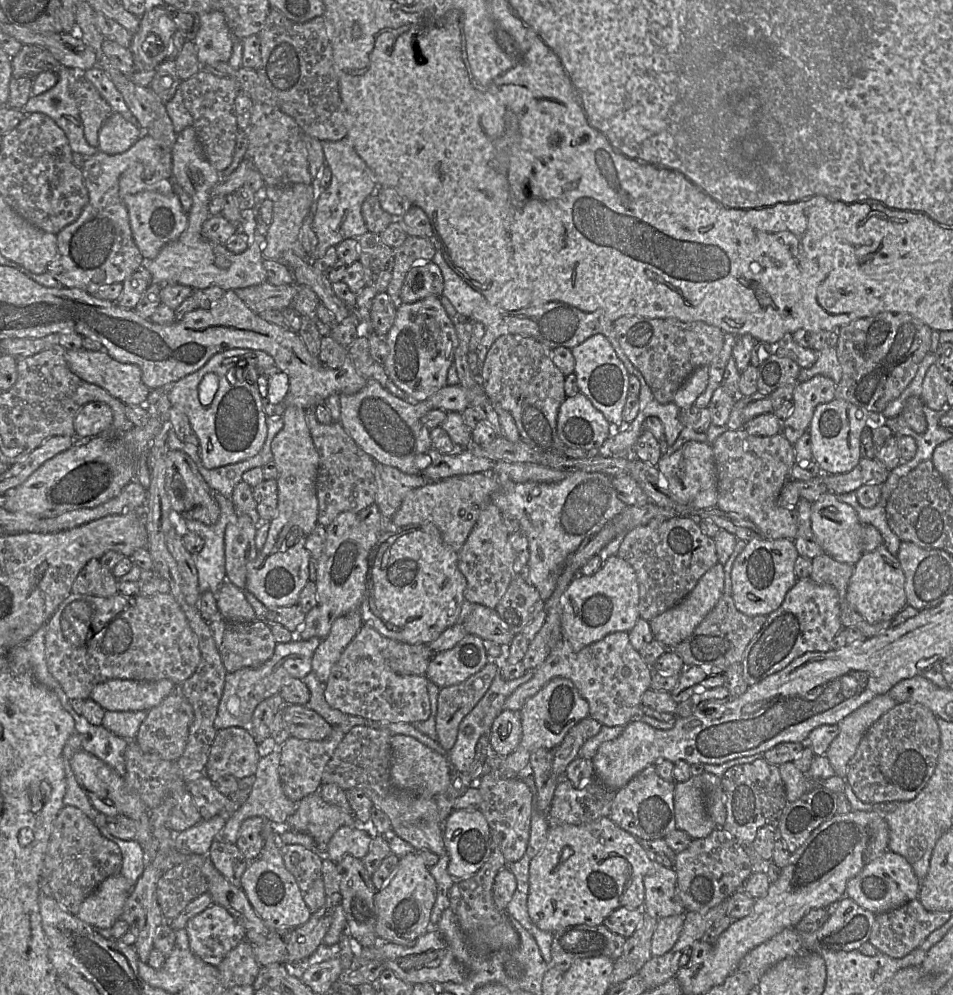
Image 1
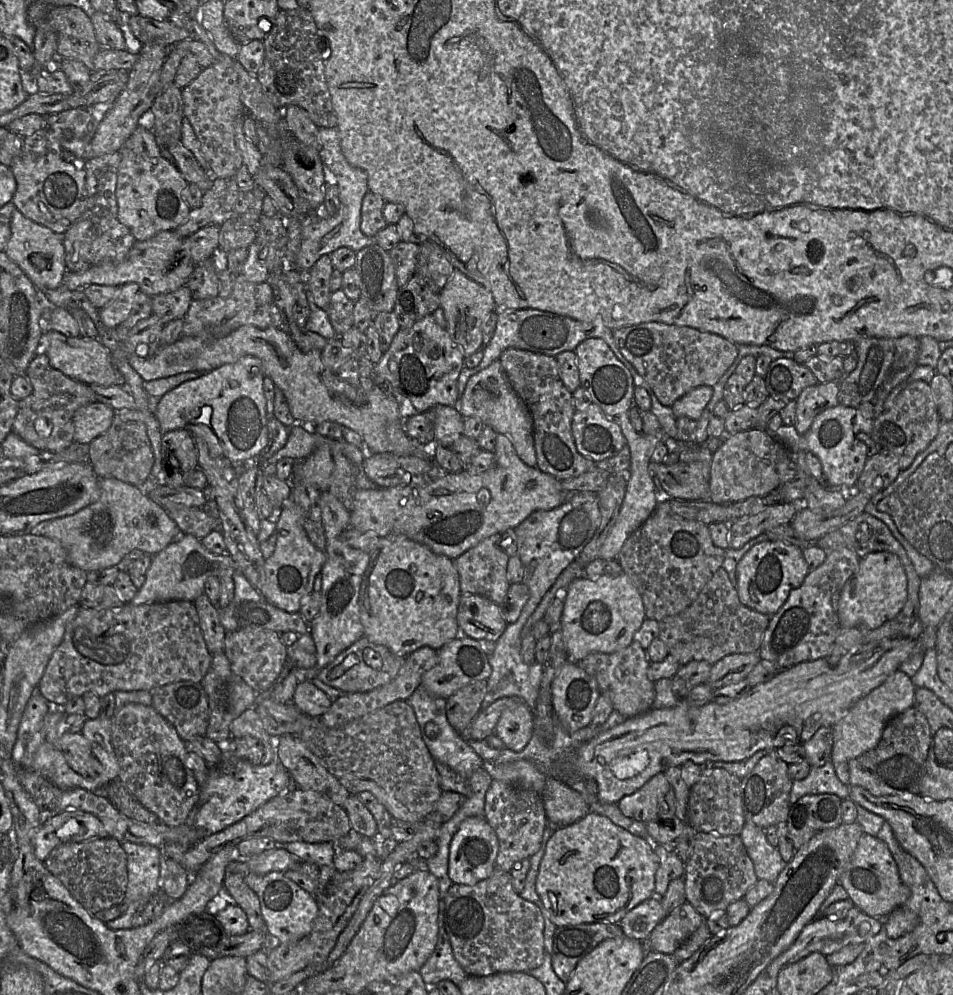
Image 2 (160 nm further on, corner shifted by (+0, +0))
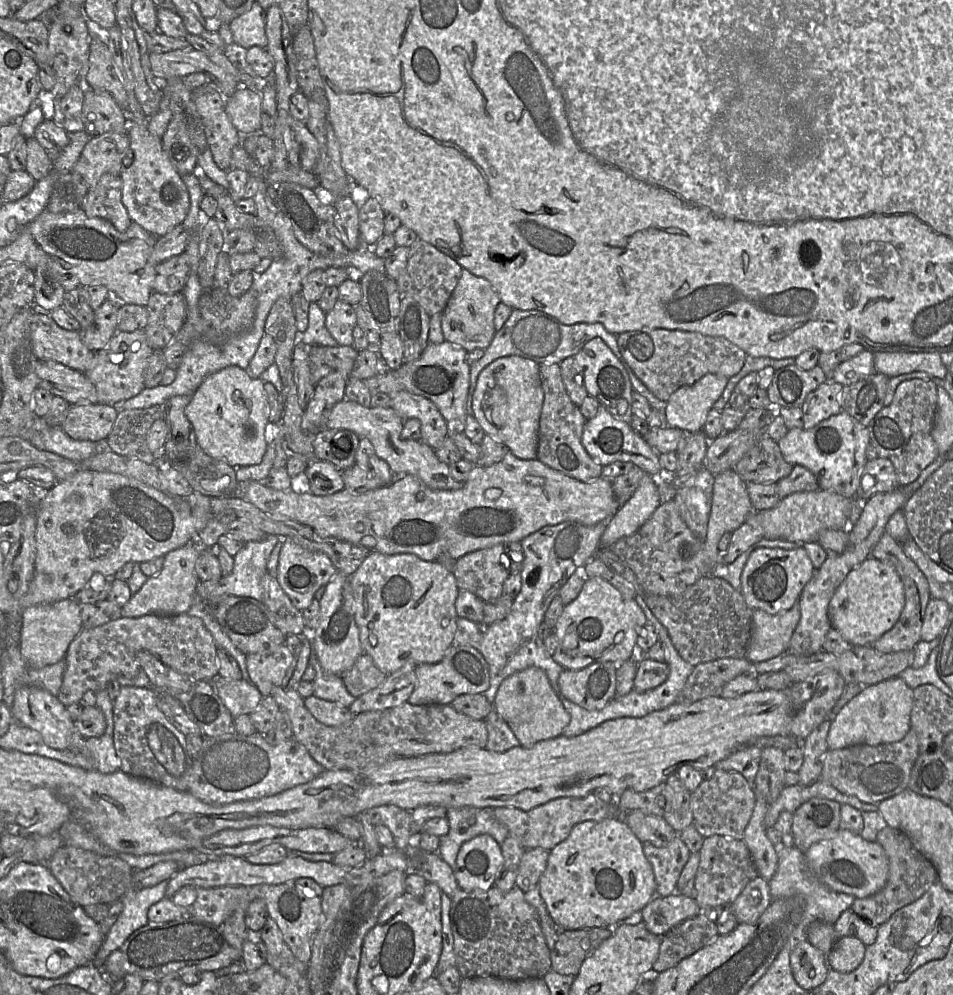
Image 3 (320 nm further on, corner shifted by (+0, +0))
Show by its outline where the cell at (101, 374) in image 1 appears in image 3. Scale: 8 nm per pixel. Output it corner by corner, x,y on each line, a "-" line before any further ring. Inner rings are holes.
37,310
30,323
31,344
38,360
52,360
82,373
90,367
94,352
81,339
80,331
69,331
51,318
50,313

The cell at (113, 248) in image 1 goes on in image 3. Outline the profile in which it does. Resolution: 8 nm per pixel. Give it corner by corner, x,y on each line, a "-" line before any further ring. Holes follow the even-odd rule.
103,174
96,185
90,187
82,209
89,217
109,221
117,231
124,232
131,219
121,201
122,182
119,175

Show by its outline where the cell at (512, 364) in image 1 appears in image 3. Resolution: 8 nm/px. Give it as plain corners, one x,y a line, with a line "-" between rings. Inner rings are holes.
539,364
539,371
541,386
544,392
544,400
539,420
537,459
552,469
558,470
563,474
579,481
588,481
590,479
601,477
603,466
590,457
581,442
586,419
581,414
579,407
571,401
569,395
567,394
561,376
560,365

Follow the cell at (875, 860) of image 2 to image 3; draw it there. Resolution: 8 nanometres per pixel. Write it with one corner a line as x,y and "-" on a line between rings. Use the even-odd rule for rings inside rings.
839,829
830,839
814,843
805,852
808,867
821,882
837,892
864,898
879,892
888,880
889,860
877,841
867,841
858,833

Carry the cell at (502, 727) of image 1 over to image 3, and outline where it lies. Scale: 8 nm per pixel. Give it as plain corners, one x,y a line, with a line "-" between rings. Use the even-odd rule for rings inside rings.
528,667
505,679
497,691
493,709
509,725
520,746
525,748
561,736
570,722
570,715
552,688
547,674
538,667

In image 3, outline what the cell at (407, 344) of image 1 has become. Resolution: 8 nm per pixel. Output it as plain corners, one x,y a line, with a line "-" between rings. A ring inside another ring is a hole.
448,341
441,344
429,343
419,359
404,363
396,370
388,370
363,380
374,393
393,394
397,391
408,391
432,401
445,420
449,428
463,431
466,418
466,403
470,386
470,365
467,362
467,351
454,346

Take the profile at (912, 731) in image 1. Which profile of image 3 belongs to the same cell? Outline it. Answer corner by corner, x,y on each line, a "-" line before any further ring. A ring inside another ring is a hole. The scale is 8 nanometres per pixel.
913,729
898,742
876,746
856,744
846,748
828,749
823,756
820,778
841,793
855,796
862,802
878,804
907,789
918,754
918,737

